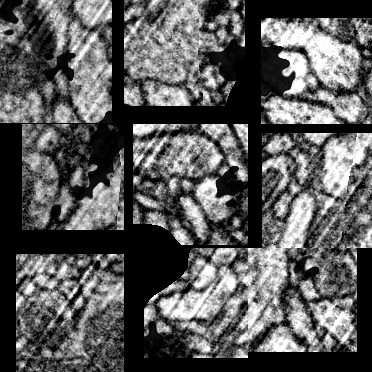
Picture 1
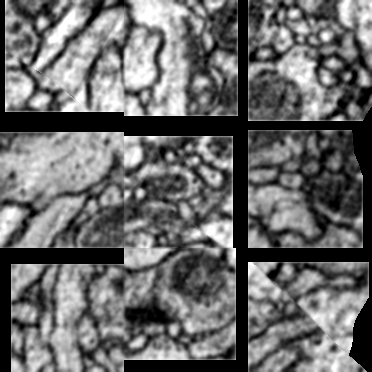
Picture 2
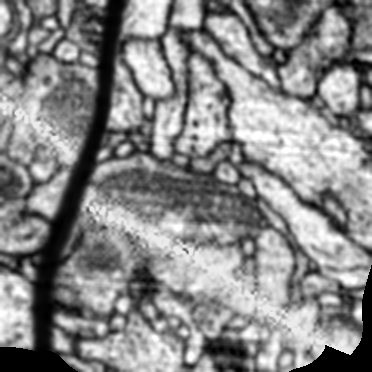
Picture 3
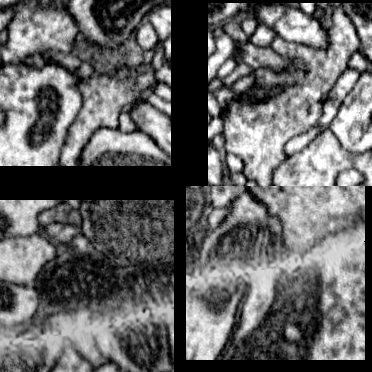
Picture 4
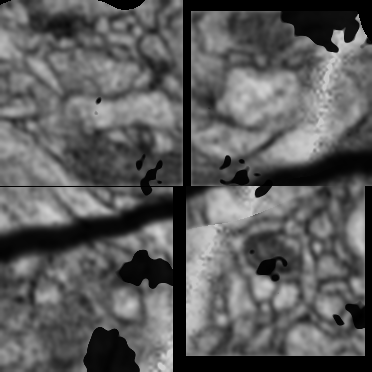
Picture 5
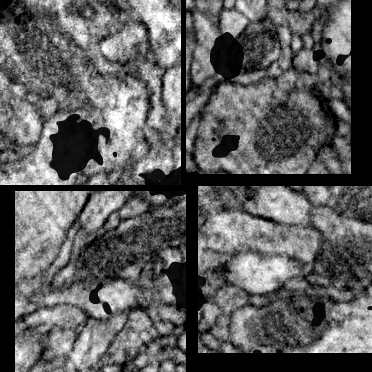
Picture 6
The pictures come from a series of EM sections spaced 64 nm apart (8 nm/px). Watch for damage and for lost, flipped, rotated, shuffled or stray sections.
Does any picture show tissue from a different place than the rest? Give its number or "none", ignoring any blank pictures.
4

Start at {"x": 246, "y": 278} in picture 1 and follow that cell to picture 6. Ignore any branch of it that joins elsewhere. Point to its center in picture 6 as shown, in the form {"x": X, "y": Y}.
{"x": 253, "y": 3}

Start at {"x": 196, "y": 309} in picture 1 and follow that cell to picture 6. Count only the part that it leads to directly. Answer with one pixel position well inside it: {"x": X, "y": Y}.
{"x": 208, "y": 36}

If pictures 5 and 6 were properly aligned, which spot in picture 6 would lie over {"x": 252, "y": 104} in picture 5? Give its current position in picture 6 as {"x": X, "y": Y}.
{"x": 263, "y": 257}

